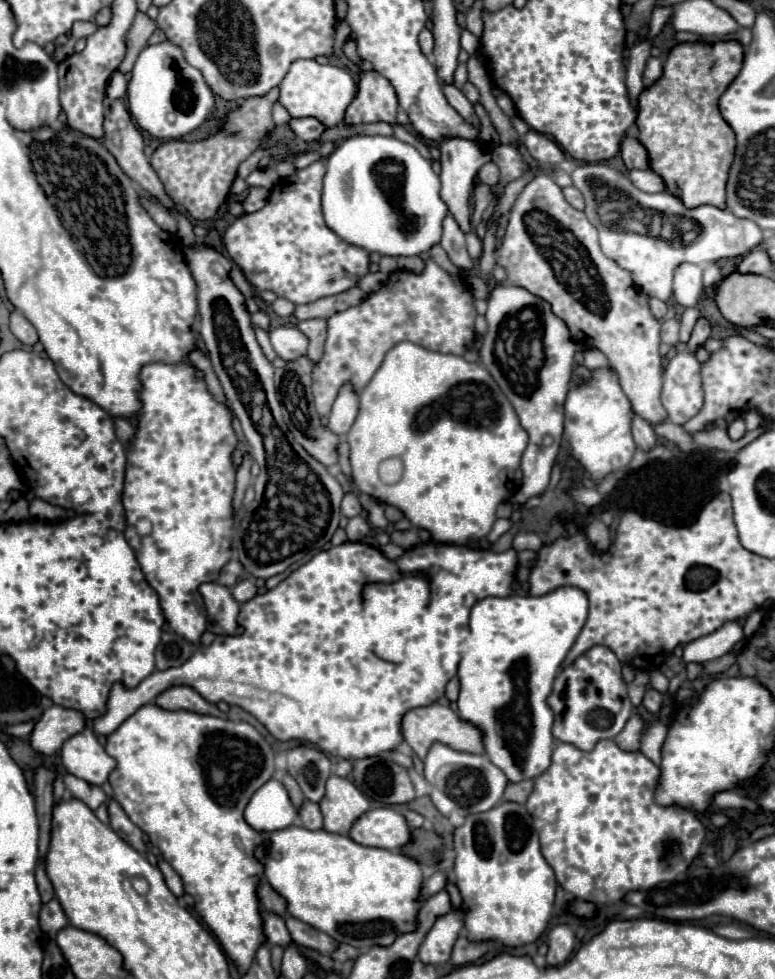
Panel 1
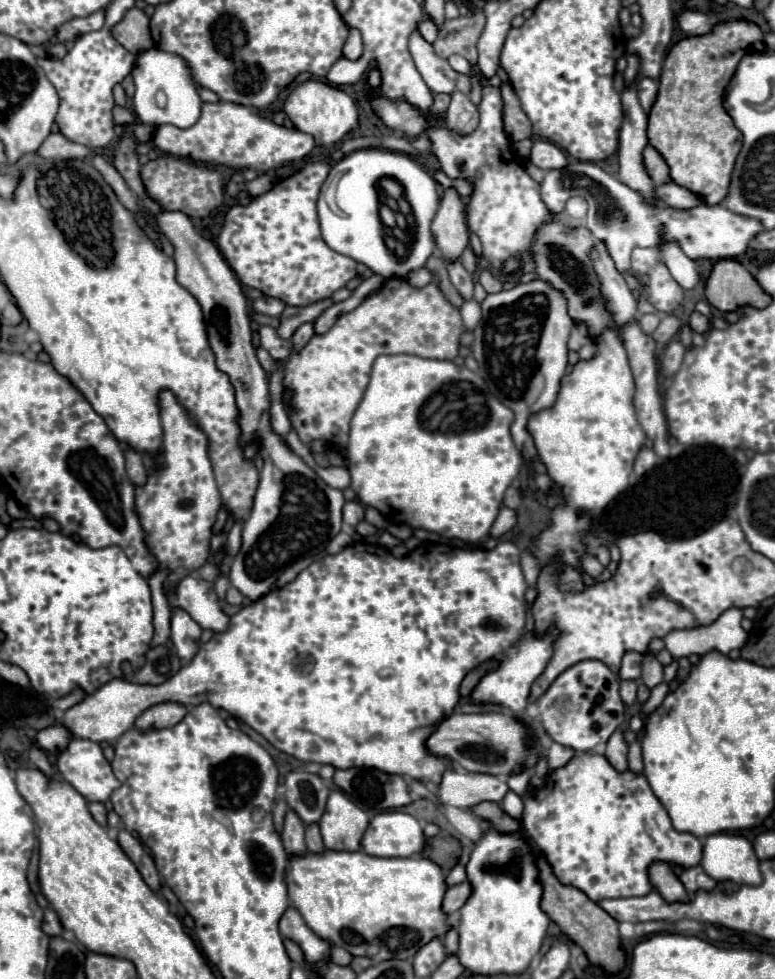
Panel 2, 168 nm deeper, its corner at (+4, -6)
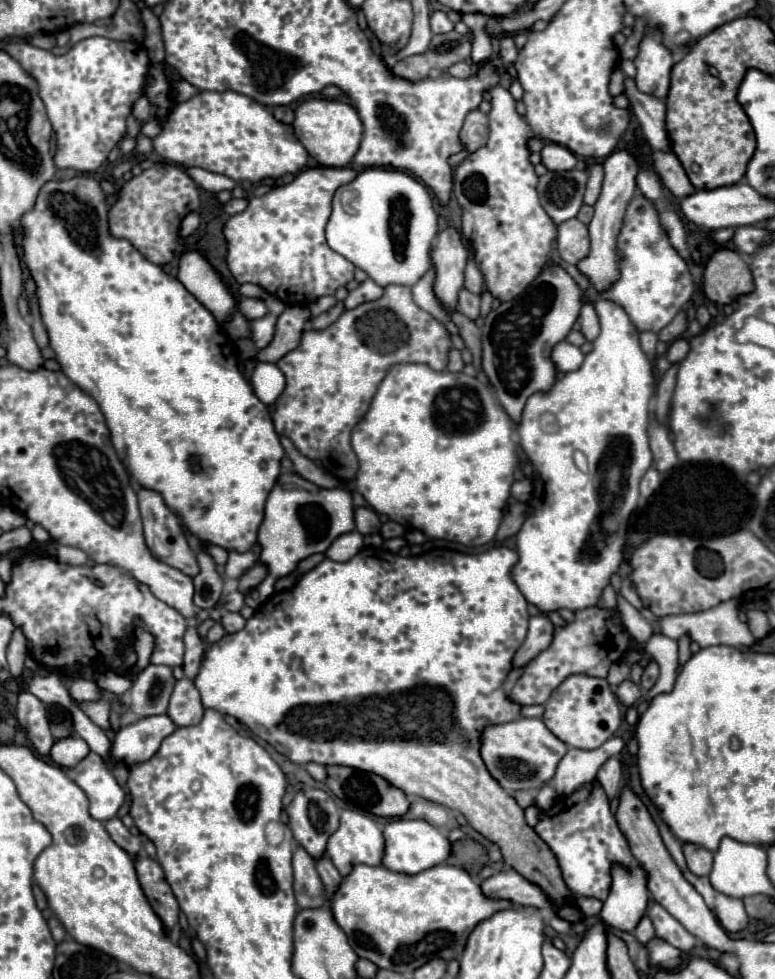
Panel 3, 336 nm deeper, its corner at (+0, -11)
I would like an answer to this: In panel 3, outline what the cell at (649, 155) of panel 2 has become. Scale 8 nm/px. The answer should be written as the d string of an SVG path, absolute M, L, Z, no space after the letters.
M655 151L653 153L653 165L655 171L661 177L661 183L675 195L675 197L687 197L695 191L695 187L689 183L685 169L681 167L679 159L671 151Z

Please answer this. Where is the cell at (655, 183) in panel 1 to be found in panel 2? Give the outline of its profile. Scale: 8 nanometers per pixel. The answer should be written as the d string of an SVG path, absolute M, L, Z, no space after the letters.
M669 182L669 184L663 184L657 188L657 198L665 204L665 206L671 206L671 208L679 208L679 210L689 210L691 206L701 206L705 204L703 198L699 198L699 194L675 184L675 182Z

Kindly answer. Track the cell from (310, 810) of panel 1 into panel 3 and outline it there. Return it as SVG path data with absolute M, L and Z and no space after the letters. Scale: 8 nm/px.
M327 855L315 859L315 867L317 867L317 873L319 873L319 877L321 877L321 881L323 881L327 893L331 895L331 891L335 891L335 887L341 883L339 871L335 869L333 861L331 861Z

